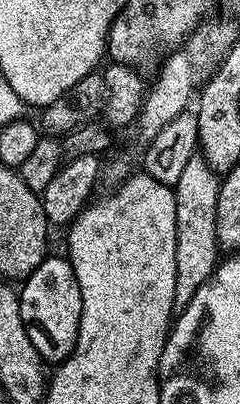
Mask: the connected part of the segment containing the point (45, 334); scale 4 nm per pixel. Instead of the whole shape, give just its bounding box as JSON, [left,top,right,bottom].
[18,256,82,364]

